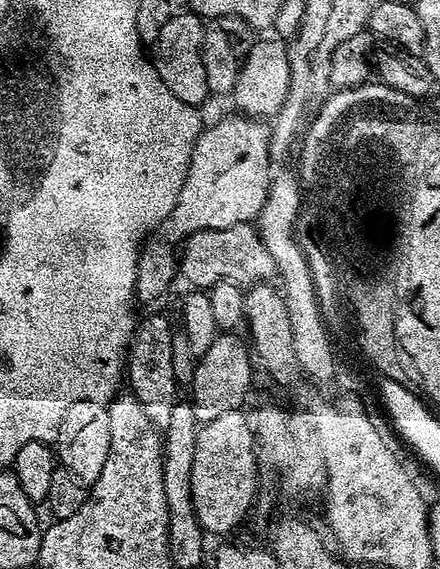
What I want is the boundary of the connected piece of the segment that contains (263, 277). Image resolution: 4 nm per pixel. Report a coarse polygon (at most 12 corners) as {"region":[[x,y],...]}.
{"region":[[250,223],[196,232],[183,242],[181,276],[202,291],[277,274]]}

